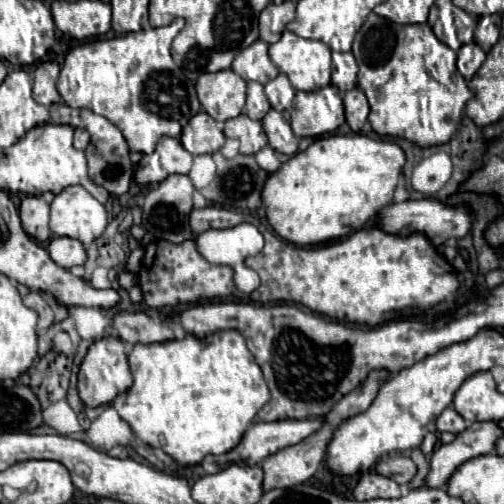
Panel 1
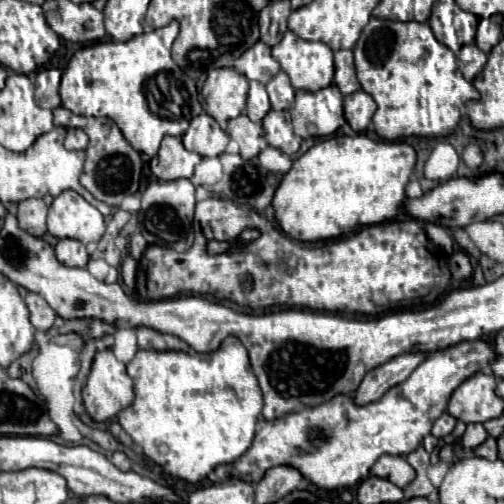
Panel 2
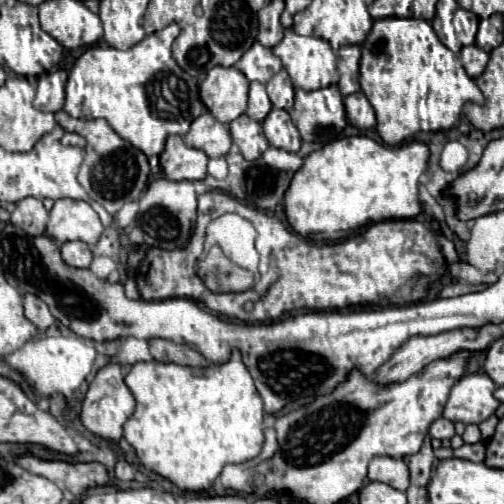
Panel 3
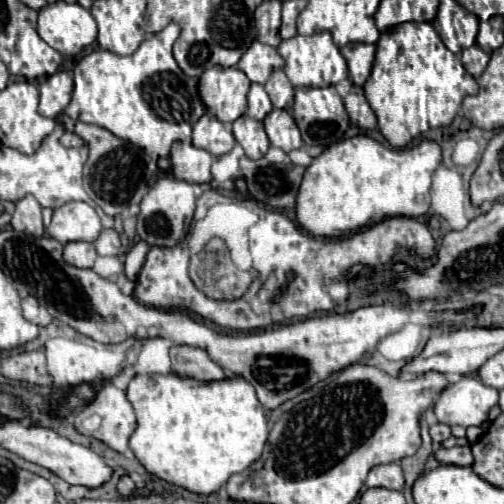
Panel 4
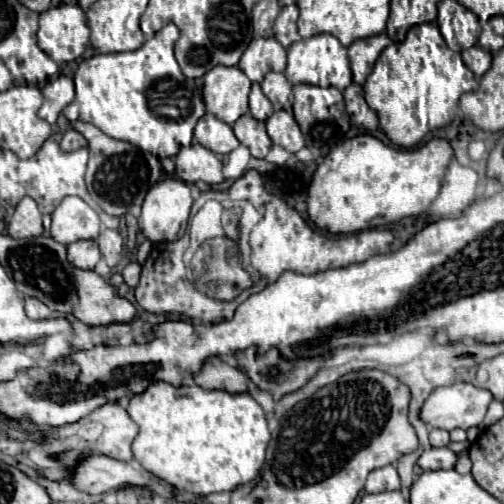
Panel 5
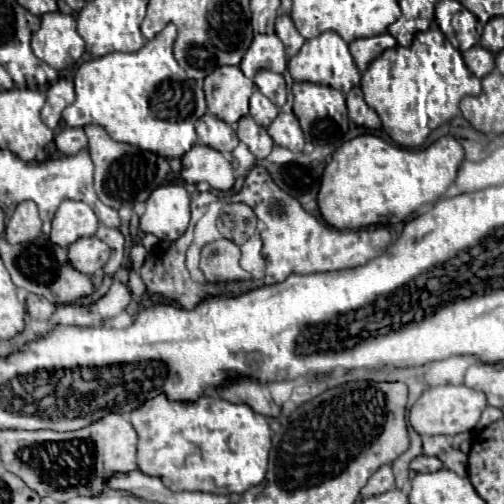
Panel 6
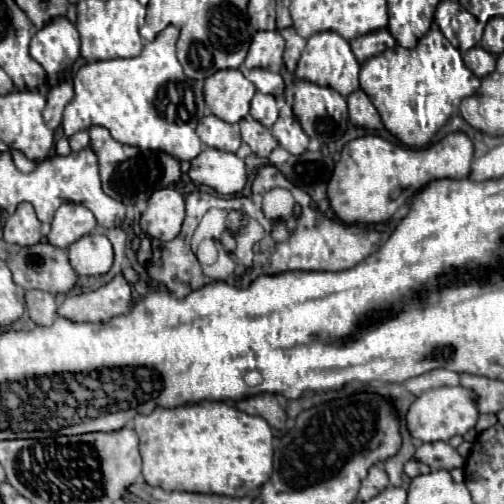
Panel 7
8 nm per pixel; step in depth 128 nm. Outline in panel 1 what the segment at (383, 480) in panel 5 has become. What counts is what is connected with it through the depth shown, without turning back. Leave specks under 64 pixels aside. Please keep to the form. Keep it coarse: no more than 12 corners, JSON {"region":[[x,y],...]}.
{"region":[[404,454],[376,464],[376,472],[408,484],[416,464]]}

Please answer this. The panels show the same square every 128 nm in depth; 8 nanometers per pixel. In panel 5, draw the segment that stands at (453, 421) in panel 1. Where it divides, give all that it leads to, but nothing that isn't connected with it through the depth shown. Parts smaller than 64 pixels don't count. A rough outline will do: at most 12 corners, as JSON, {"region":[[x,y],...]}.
{"region":[[438,428],[430,430],[432,446],[448,446],[450,434]]}

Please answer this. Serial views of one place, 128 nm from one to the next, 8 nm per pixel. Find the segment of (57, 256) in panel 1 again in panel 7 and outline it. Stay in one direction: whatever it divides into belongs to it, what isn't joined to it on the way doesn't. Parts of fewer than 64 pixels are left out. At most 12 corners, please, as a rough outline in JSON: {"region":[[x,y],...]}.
{"region":[[88,234],[68,248],[80,276],[100,276],[112,266],[112,244]]}

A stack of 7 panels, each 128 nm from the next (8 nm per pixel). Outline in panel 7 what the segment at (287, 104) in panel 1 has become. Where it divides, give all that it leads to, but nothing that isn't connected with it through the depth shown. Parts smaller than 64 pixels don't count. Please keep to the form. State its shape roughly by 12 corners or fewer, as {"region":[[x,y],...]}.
{"region":[[254,68],[248,80],[264,92],[280,98],[284,80],[280,74]]}

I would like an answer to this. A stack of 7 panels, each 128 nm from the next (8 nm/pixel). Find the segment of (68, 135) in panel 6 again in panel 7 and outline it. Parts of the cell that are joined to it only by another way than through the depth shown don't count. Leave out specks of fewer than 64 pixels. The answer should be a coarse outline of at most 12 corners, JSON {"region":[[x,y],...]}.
{"region":[[86,130],[68,138],[72,150],[82,150],[90,144]]}

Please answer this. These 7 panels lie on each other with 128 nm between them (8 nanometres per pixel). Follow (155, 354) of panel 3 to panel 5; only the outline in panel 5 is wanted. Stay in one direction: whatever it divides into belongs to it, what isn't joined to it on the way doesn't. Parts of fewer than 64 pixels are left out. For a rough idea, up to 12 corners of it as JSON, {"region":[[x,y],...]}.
{"region":[[210,356],[194,382],[208,390],[244,392],[244,372]]}

